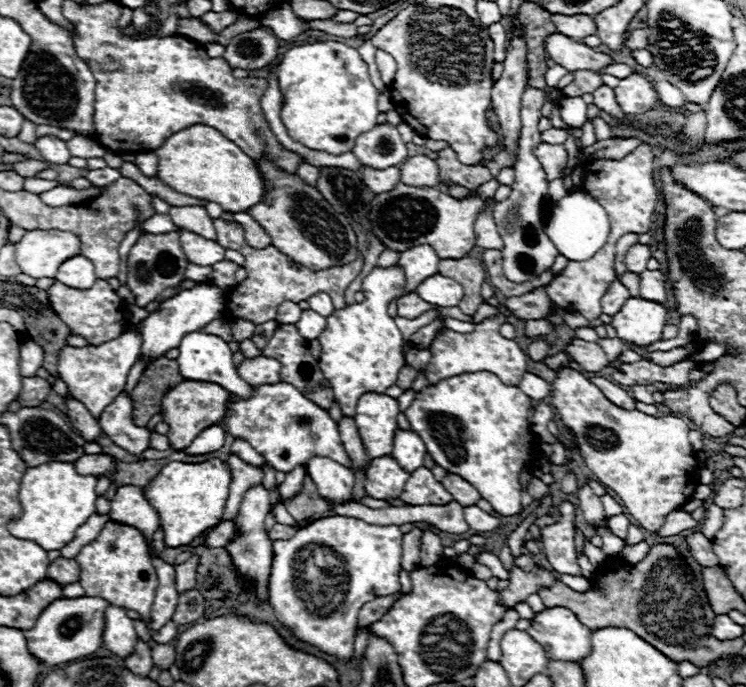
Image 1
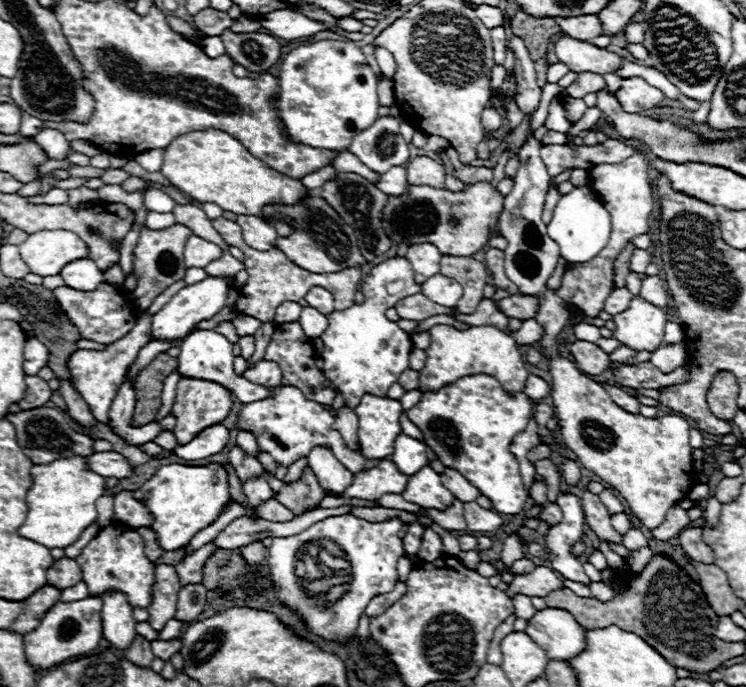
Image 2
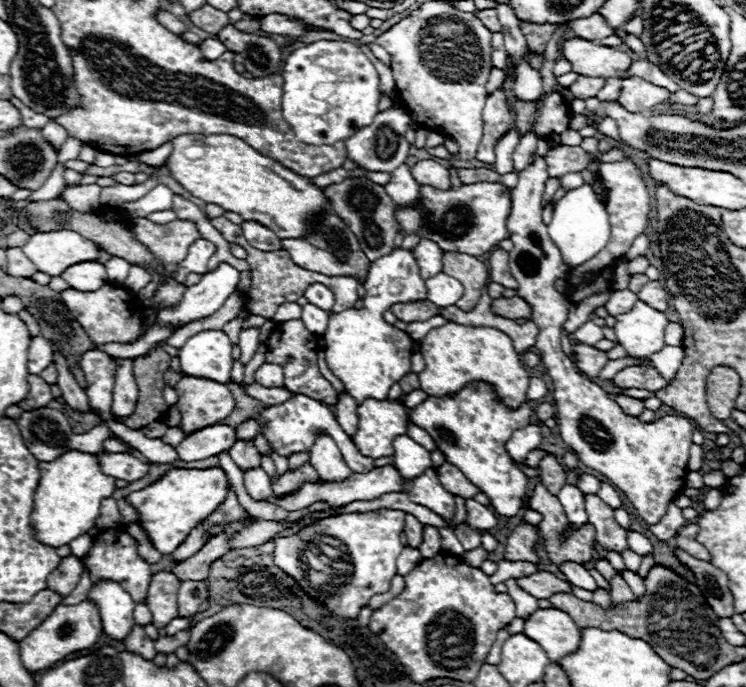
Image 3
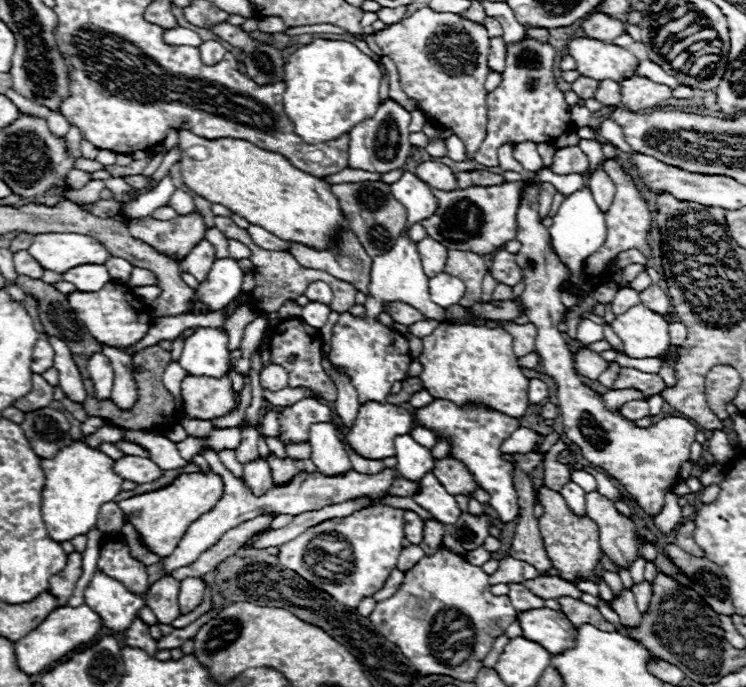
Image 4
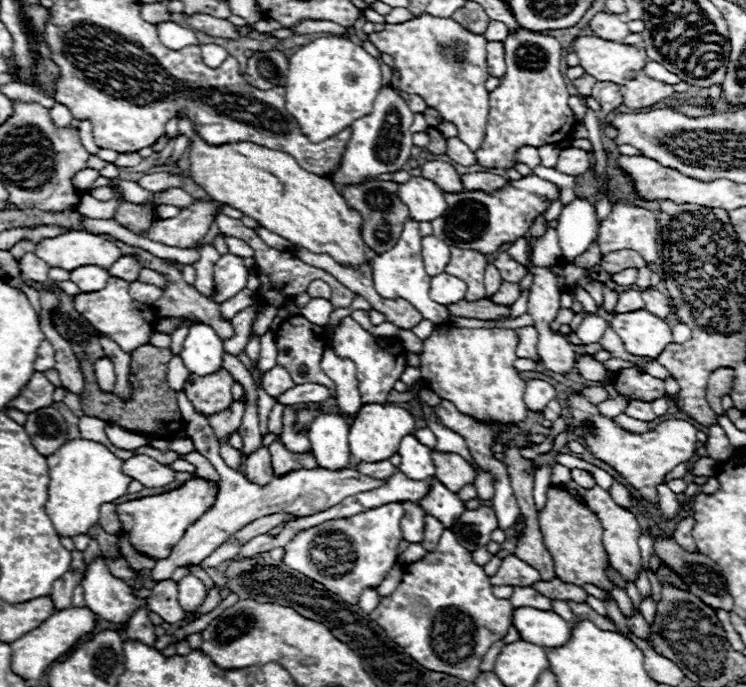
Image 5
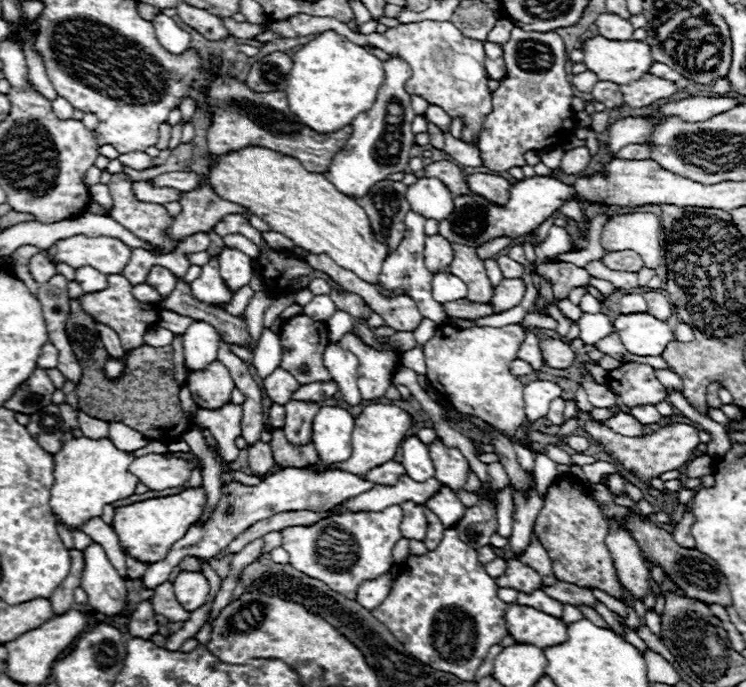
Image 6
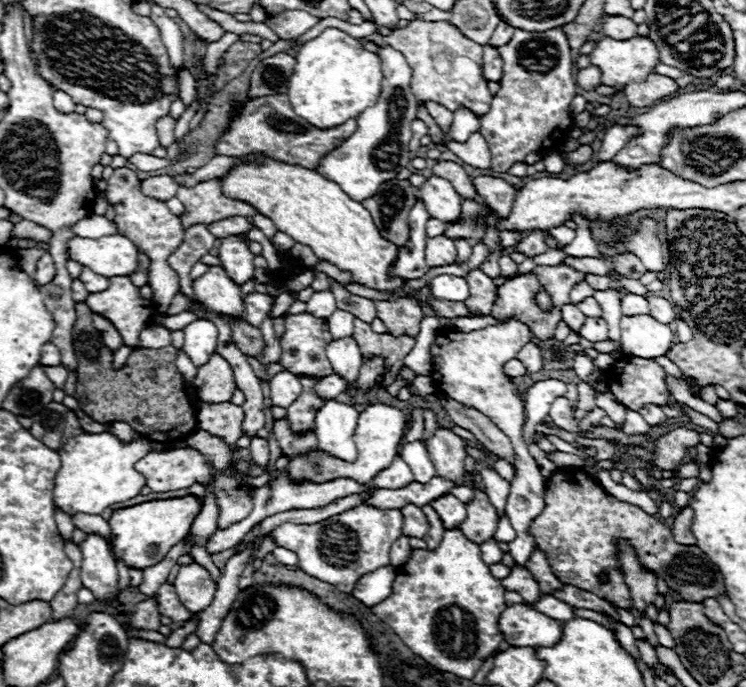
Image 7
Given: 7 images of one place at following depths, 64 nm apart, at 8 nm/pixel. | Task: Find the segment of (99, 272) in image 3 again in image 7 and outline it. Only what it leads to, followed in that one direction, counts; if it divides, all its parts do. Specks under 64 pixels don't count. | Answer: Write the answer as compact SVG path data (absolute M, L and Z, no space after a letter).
M84 268L84 270L82 270L80 280L84 282L84 286L86 286L86 290L88 290L88 292L102 292L102 290L106 290L106 288L108 288L108 284L110 284L106 276L96 274L96 272L94 272L94 270L90 270L90 268Z

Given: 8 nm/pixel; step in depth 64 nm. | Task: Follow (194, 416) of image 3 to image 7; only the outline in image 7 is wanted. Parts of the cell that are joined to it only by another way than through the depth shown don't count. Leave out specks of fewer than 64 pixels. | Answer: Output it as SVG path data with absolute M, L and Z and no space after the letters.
M214 352L210 360L198 368L198 376L192 380L192 386L196 388L200 400L208 400L210 404L228 402L236 390L232 366Z

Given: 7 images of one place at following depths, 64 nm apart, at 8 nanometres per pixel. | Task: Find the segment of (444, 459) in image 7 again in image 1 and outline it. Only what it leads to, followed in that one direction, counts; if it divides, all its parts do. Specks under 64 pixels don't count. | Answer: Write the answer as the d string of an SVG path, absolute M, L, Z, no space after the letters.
M448 472L442 478L444 488L448 488L448 492L452 492L452 498L456 502L460 502L462 506L472 506L480 500L480 492L476 492L476 488L472 488L472 484L468 484L464 478L460 478L458 474Z

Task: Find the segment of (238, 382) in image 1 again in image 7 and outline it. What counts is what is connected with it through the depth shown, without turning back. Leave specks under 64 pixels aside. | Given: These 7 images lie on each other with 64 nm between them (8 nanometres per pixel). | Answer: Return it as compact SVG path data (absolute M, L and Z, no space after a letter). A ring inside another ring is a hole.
M198 318L194 322L190 322L188 326L184 326L184 346L182 350L188 354L188 358L192 360L194 366L206 364L212 356L212 352L216 352L216 338L218 338L218 330L210 320ZM332 374L332 376L324 378L324 380L316 386L316 392L318 392L324 400L328 400L328 398L336 398L336 396L340 396L346 388L348 388L346 380L344 380L342 376L338 376L338 374Z

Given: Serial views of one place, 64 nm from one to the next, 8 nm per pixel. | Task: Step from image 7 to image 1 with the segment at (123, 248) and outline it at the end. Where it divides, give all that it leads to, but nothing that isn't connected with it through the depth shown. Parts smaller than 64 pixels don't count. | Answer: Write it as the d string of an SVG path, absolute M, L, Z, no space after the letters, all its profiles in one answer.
M32 230L14 246L20 268L32 278L54 278L64 260L80 254L80 240L64 230Z

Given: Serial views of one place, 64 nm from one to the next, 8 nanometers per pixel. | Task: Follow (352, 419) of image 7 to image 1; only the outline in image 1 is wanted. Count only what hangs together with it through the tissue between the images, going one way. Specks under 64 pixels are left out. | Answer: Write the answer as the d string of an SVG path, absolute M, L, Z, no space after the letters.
M314 456L306 462L306 472L312 476L320 496L330 500L346 500L352 496L354 472L326 456Z

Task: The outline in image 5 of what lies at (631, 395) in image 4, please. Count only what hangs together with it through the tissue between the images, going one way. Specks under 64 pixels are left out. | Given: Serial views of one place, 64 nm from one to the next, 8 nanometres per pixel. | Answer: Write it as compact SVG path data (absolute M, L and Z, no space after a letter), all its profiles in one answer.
M616 396L616 398L610 398L610 400L602 402L598 410L600 410L600 414L602 414L602 416L614 418L614 416L618 416L626 406L628 406L628 402L624 400L624 396Z

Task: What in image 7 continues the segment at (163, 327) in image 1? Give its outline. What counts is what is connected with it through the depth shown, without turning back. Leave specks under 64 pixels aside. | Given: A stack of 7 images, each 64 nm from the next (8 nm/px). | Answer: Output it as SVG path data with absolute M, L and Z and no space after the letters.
M240 234L226 236L220 240L220 256L224 270L236 284L244 284L246 280L254 278L254 254L250 252L248 244L240 238Z

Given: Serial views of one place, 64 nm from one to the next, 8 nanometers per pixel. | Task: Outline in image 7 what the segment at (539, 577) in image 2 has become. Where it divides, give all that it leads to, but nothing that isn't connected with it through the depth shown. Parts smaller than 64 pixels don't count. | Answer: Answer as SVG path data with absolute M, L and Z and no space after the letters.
M566 586L562 592L554 592L554 596L574 608L586 608L586 610L596 610L600 614L608 614L612 616L614 620L620 622L620 616L616 612L616 608L612 604L608 604L604 598L598 598L596 594L592 592L586 592L586 590L580 590L576 586Z

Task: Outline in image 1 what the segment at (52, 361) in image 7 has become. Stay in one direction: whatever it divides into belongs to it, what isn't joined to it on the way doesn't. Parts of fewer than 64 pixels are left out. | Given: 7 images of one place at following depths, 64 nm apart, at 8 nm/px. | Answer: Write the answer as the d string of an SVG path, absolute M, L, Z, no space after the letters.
M24 340L20 346L20 374L26 376L36 376L36 370L42 368L44 362L44 350L38 346L34 340Z

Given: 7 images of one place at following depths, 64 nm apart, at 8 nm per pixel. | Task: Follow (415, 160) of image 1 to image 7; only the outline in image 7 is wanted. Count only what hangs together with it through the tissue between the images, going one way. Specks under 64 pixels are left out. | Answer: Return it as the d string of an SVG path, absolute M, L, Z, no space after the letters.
M448 160L438 162L438 164L434 166L434 176L448 178L448 180L452 182L452 186L454 186L454 188L460 192L460 196L464 196L464 198L476 198L476 196L478 196L474 184L472 184L472 178L470 178L470 176L466 174L466 170L464 170L460 164L456 164L456 162L448 162Z

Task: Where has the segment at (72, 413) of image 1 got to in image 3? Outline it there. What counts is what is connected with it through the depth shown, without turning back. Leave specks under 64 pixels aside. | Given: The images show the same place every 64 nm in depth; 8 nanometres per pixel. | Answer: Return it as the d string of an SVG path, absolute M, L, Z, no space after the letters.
M58 348L54 350L54 366L56 366L56 370L58 370L58 386L60 386L60 390L62 390L64 402L66 402L70 408L78 410L78 412L90 412L88 396L84 394L82 386L76 382L74 374L70 372L70 368L68 368L68 364L66 364L64 354L62 354Z

